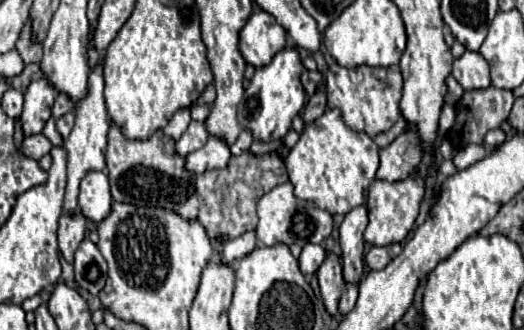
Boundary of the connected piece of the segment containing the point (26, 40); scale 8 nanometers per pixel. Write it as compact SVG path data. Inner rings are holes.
M32 19L26 21L26 25L24 25L24 29L22 29L22 33L20 33L18 41L16 41L16 51L20 53L20 57L22 57L22 61L26 65L40 63L40 59L42 59L42 45L32 39Z

